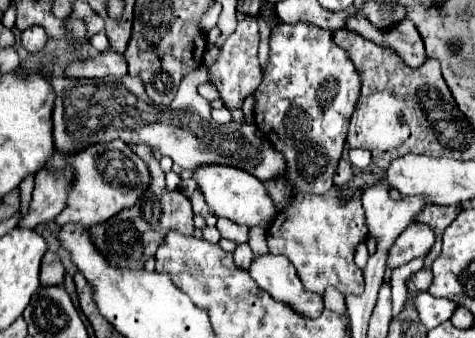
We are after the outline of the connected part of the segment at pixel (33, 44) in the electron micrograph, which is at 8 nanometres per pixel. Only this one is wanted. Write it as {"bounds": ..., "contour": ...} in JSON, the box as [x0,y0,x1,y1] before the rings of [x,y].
{"bounds":[20,26,48,52],"contour":[[[30,26],[30,28],[26,28],[22,32],[22,38],[20,38],[22,46],[26,50],[30,50],[30,52],[36,52],[36,50],[44,48],[46,40],[48,40],[48,36],[46,36],[46,30],[42,26]]]}

